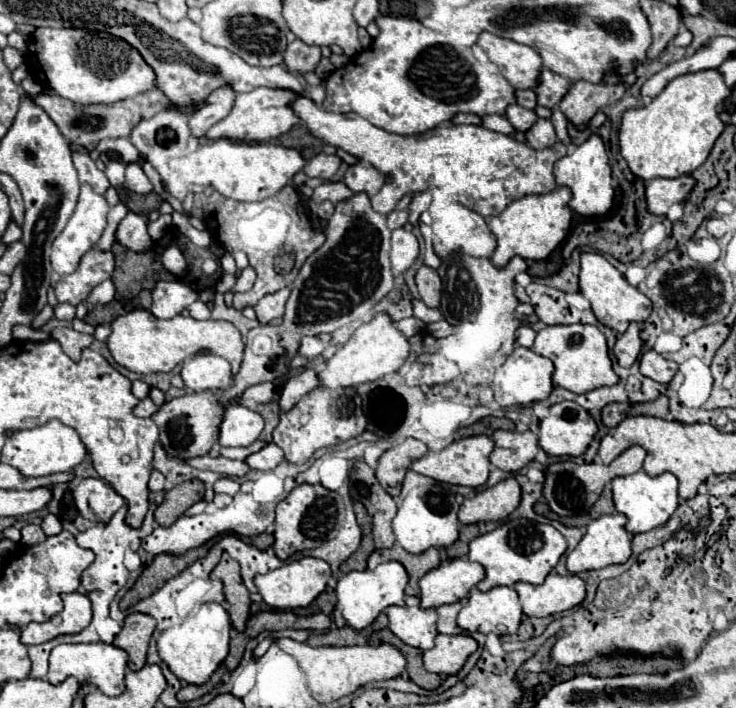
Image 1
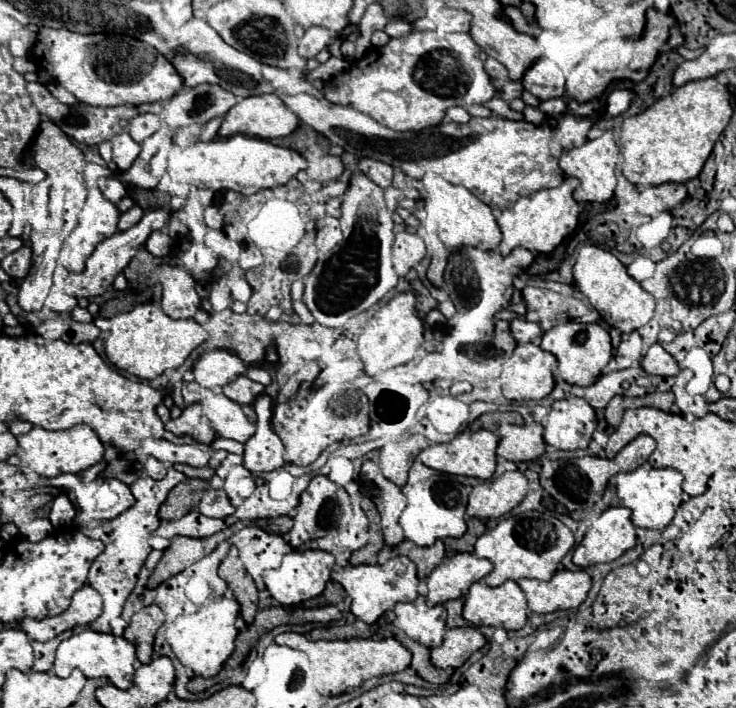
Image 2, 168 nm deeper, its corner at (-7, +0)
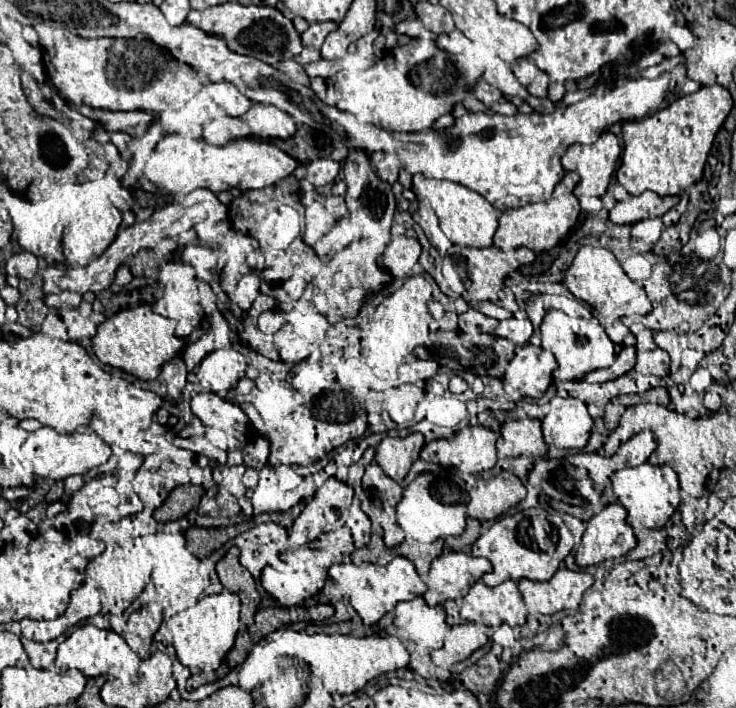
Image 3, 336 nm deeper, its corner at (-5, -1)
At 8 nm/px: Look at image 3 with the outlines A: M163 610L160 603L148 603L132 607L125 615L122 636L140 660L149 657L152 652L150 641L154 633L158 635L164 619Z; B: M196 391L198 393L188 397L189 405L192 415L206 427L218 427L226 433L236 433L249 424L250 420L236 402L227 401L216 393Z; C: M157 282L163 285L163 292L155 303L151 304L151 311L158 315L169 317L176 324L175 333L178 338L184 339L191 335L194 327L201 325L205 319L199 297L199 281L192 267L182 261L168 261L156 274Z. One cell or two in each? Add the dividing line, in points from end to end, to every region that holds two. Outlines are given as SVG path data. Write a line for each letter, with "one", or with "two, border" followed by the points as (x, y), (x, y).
A: one
B: one
C: one

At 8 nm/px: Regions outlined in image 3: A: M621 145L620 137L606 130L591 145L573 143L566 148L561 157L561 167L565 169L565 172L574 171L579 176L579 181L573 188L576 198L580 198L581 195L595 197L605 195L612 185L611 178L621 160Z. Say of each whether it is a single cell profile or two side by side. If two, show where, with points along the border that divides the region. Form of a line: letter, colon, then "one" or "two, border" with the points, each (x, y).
A: one

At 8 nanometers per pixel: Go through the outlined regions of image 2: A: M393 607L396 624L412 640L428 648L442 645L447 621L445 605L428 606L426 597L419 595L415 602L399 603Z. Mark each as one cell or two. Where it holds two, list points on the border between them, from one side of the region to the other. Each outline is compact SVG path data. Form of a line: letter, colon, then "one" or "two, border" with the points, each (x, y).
A: one

